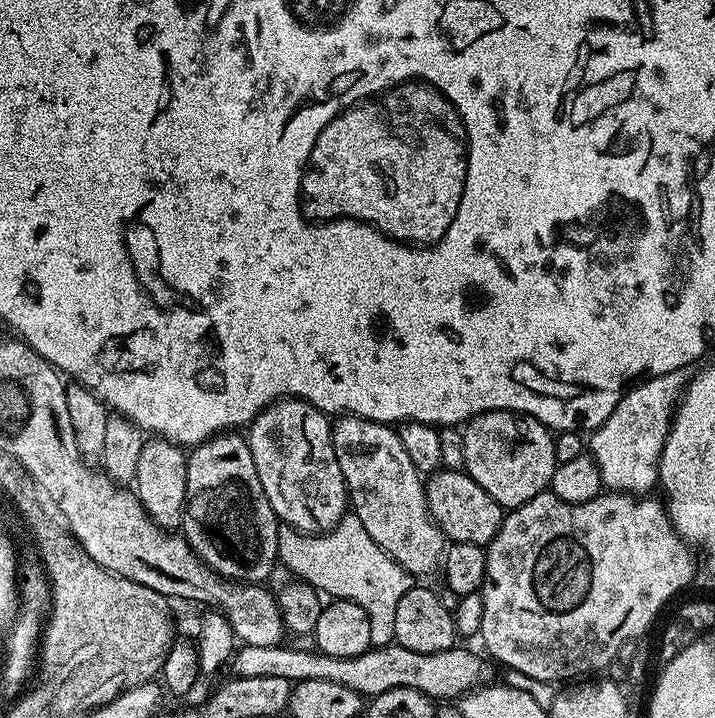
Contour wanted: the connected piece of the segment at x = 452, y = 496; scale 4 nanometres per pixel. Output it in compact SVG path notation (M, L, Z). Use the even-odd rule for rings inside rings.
M437 471L427 481L426 489L429 513L451 543L474 542L487 546L498 534L506 509L494 502L494 498L490 498L490 494L486 494L486 490L482 490L482 486L478 486L467 472Z

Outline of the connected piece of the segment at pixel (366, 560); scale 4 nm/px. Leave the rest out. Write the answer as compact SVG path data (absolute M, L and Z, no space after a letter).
M346 514L329 532L319 534L281 527L278 560L325 597L349 600L362 607L369 615L371 647L381 648L395 641L394 614L402 594L414 587L414 576L379 548L356 515Z

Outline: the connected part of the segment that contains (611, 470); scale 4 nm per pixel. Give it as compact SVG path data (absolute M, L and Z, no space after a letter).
M683 371L667 372L641 379L620 397L614 414L610 414L610 418L587 437L587 451L598 466L600 483L605 489L640 494L643 488L657 487L662 450L672 425L674 409L680 403L686 384L684 375Z

